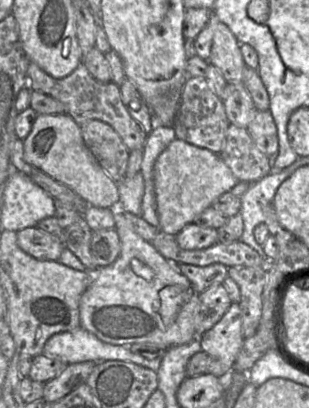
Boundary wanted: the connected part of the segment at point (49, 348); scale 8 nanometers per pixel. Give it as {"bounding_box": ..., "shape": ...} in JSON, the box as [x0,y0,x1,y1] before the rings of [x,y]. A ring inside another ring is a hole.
{"bounding_box":[42,327,161,372],"shape":[[[82,327],[50,336],[44,344],[42,354],[60,358],[66,364],[85,361],[129,361],[155,372],[161,363],[161,358],[146,358],[131,352],[125,345],[106,343]]]}

